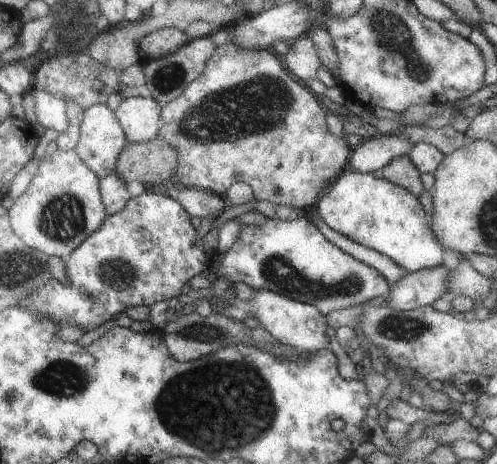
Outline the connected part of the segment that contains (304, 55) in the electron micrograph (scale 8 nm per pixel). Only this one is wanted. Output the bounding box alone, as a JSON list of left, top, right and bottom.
[281,35,323,82]

